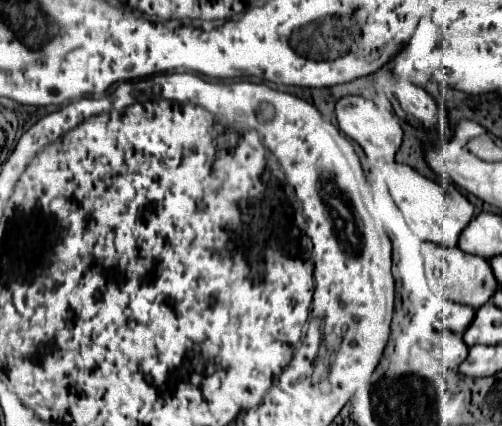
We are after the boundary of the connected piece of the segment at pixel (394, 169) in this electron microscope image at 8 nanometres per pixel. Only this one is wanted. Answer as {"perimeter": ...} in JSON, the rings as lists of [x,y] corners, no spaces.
{"perimeter":[[[400,162],[386,164],[384,180],[386,180],[392,200],[404,214],[408,228],[420,240],[438,242],[442,246],[456,246],[458,234],[468,226],[468,222],[472,220],[472,216],[476,212],[474,206],[466,200],[466,196],[462,196],[454,186],[452,186],[452,194],[448,194],[446,190],[442,190],[442,186],[438,182],[418,174],[412,166],[400,164]]]}

